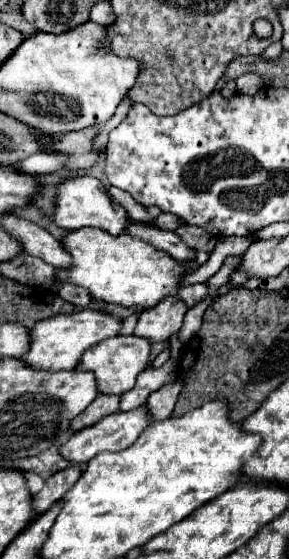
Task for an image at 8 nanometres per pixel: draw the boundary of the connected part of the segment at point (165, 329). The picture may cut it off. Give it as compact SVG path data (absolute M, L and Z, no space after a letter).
M179 295L165 297L159 305L141 311L133 333L151 341L165 341L181 329L185 313L187 305L179 299Z

